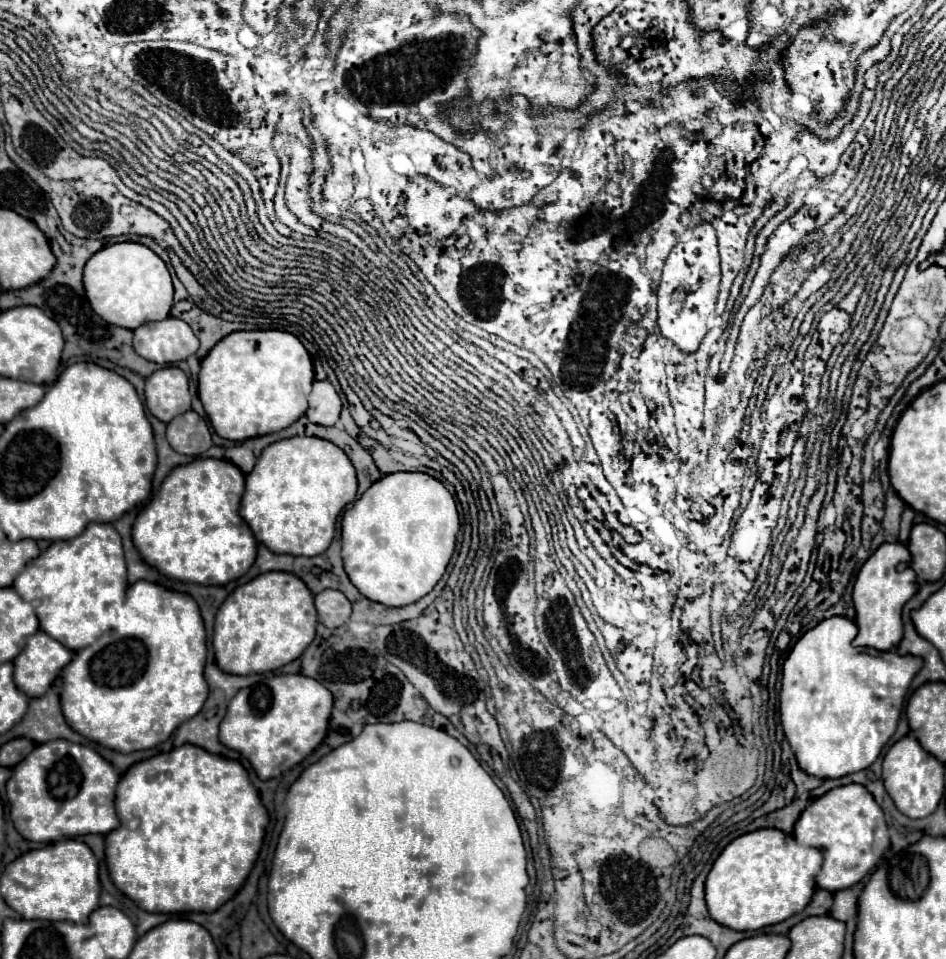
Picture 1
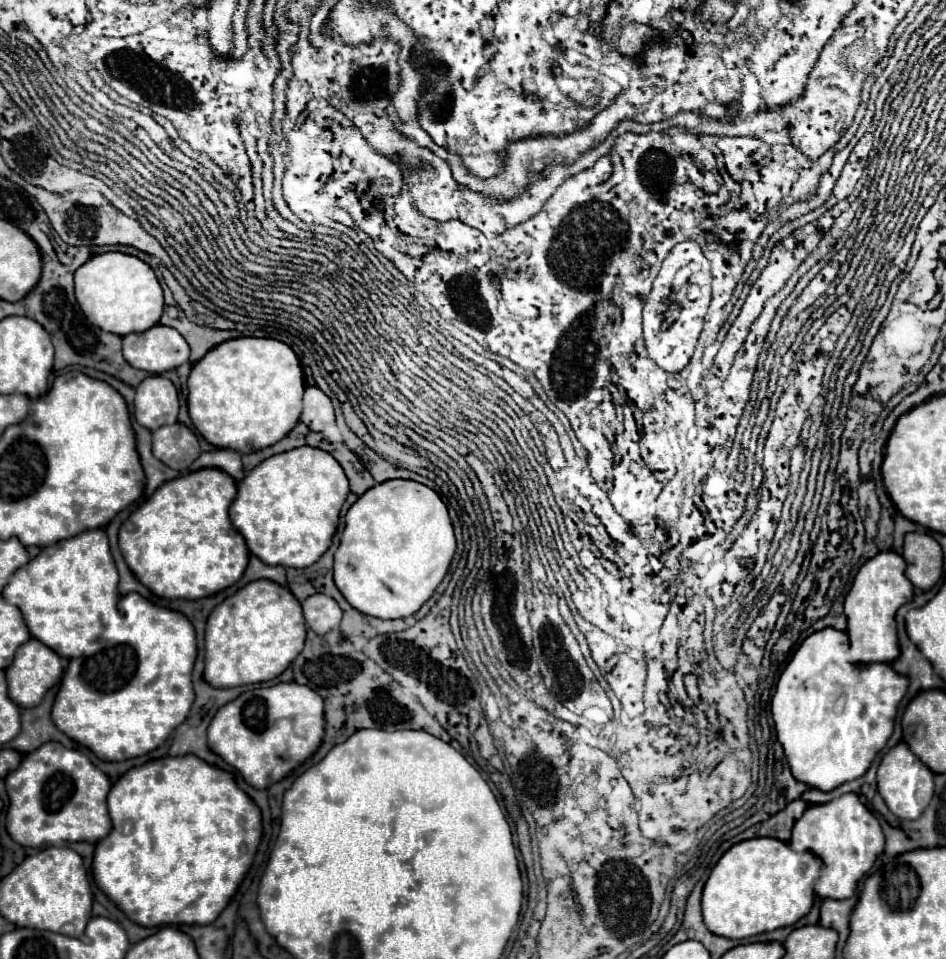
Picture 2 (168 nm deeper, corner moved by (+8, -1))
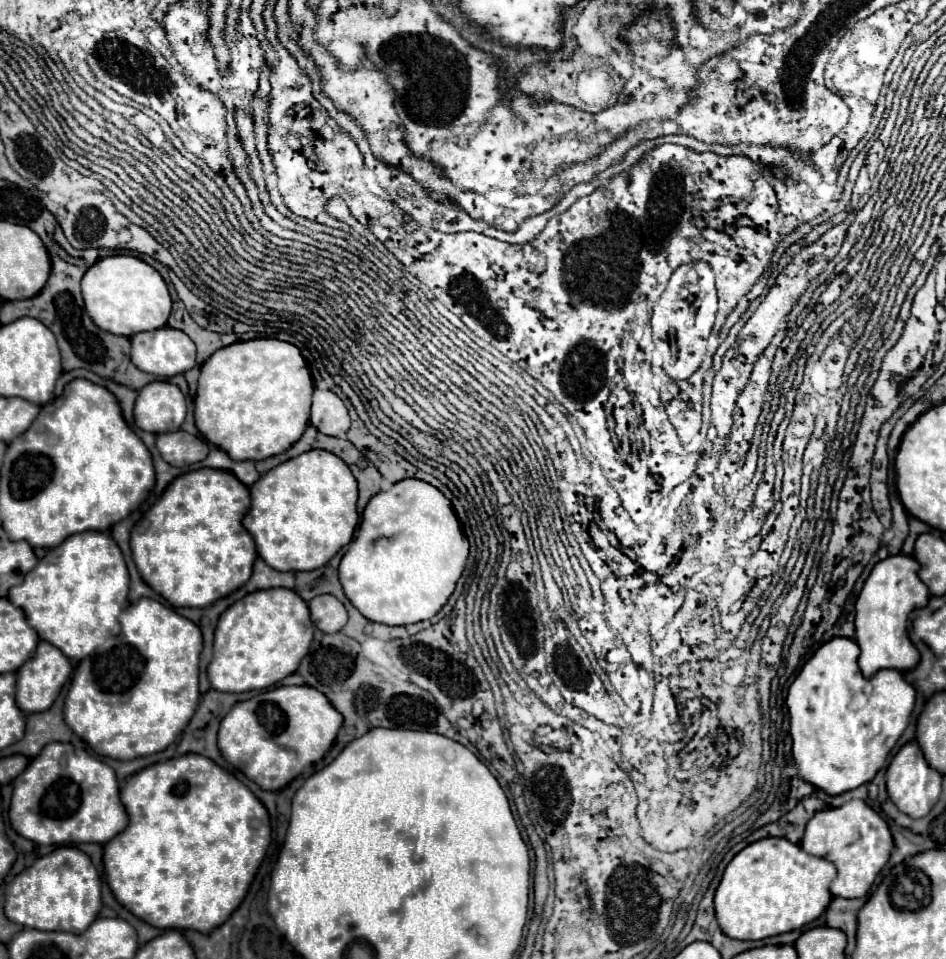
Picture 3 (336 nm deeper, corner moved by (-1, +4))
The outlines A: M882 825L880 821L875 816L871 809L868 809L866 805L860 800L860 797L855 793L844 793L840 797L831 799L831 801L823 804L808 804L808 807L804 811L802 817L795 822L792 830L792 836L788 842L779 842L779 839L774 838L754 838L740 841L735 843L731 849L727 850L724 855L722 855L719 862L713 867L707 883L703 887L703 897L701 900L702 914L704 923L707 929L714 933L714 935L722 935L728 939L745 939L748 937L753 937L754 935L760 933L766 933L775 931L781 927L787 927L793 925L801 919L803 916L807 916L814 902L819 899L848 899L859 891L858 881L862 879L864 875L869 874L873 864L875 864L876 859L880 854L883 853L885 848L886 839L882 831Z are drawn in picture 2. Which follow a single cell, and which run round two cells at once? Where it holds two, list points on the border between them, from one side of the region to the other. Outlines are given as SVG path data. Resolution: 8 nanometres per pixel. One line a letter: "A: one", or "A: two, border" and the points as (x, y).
A: two, border (788, 842), (793, 850), (810, 851), (821, 863), (813, 884), (817, 898)

